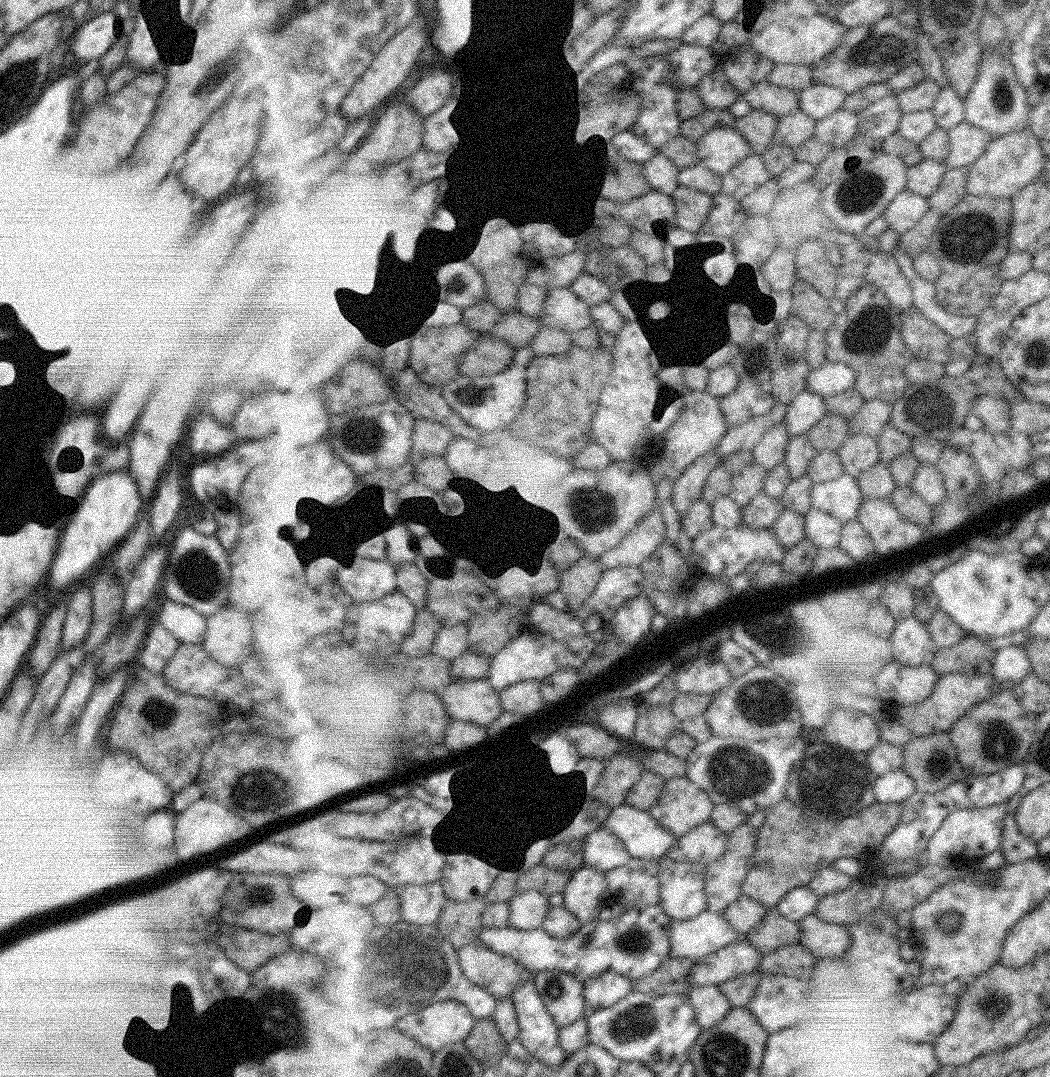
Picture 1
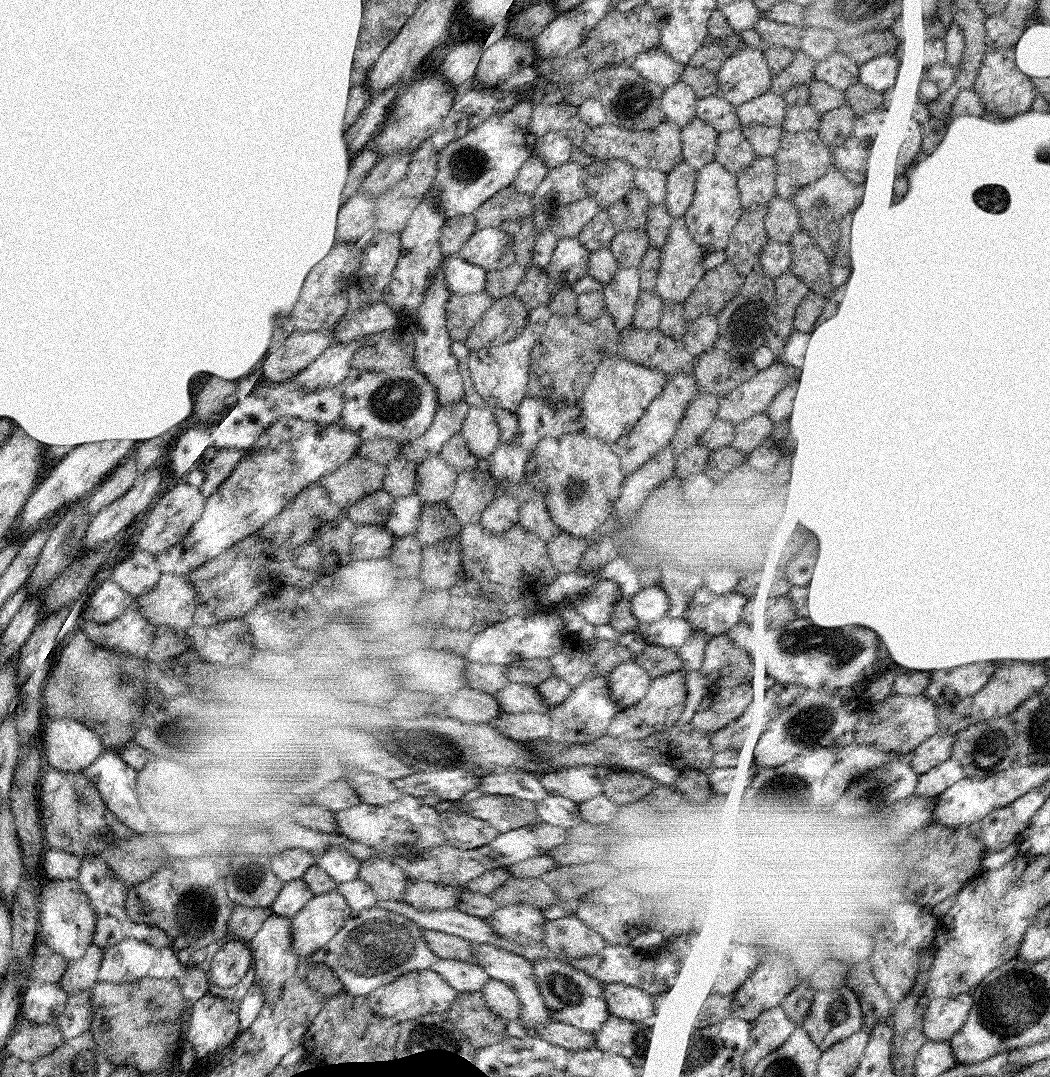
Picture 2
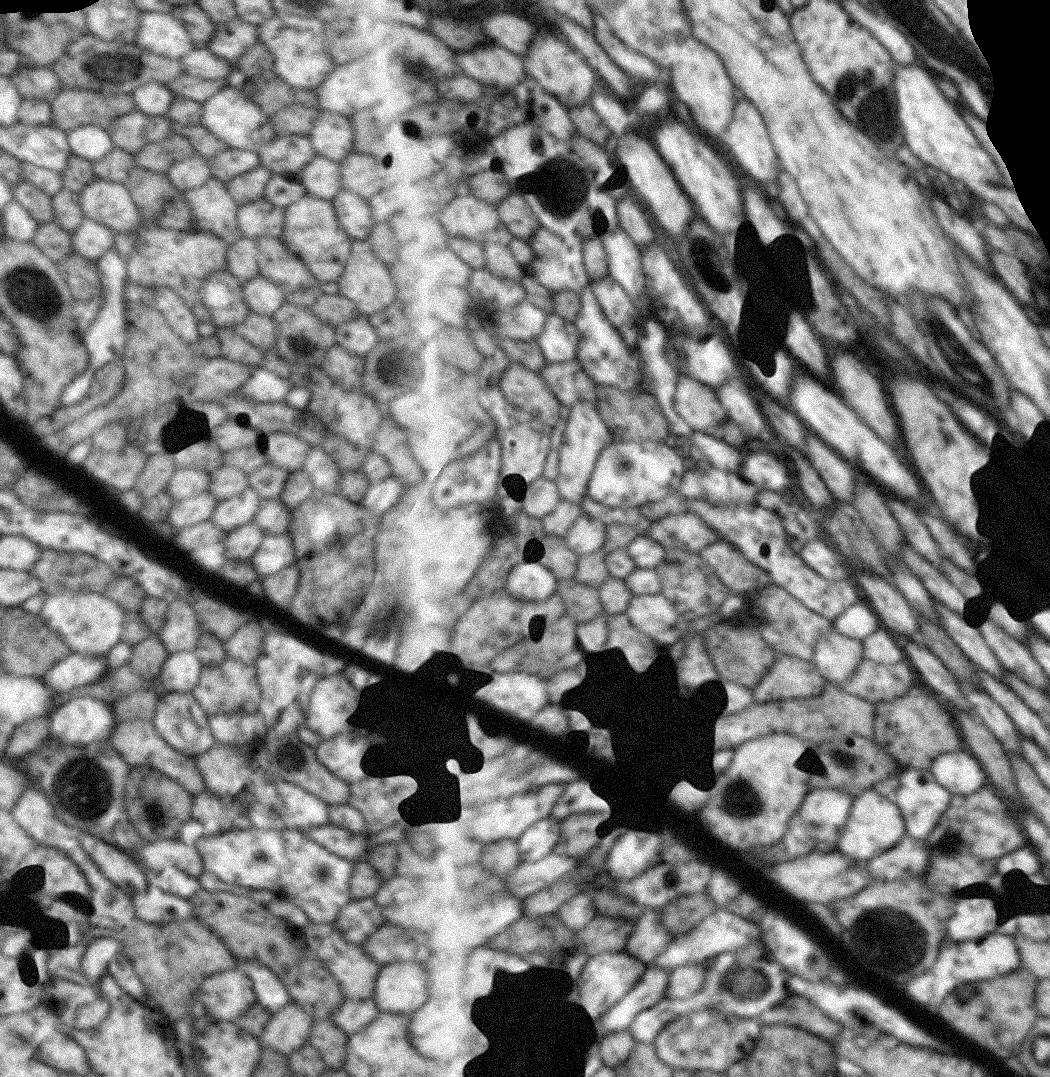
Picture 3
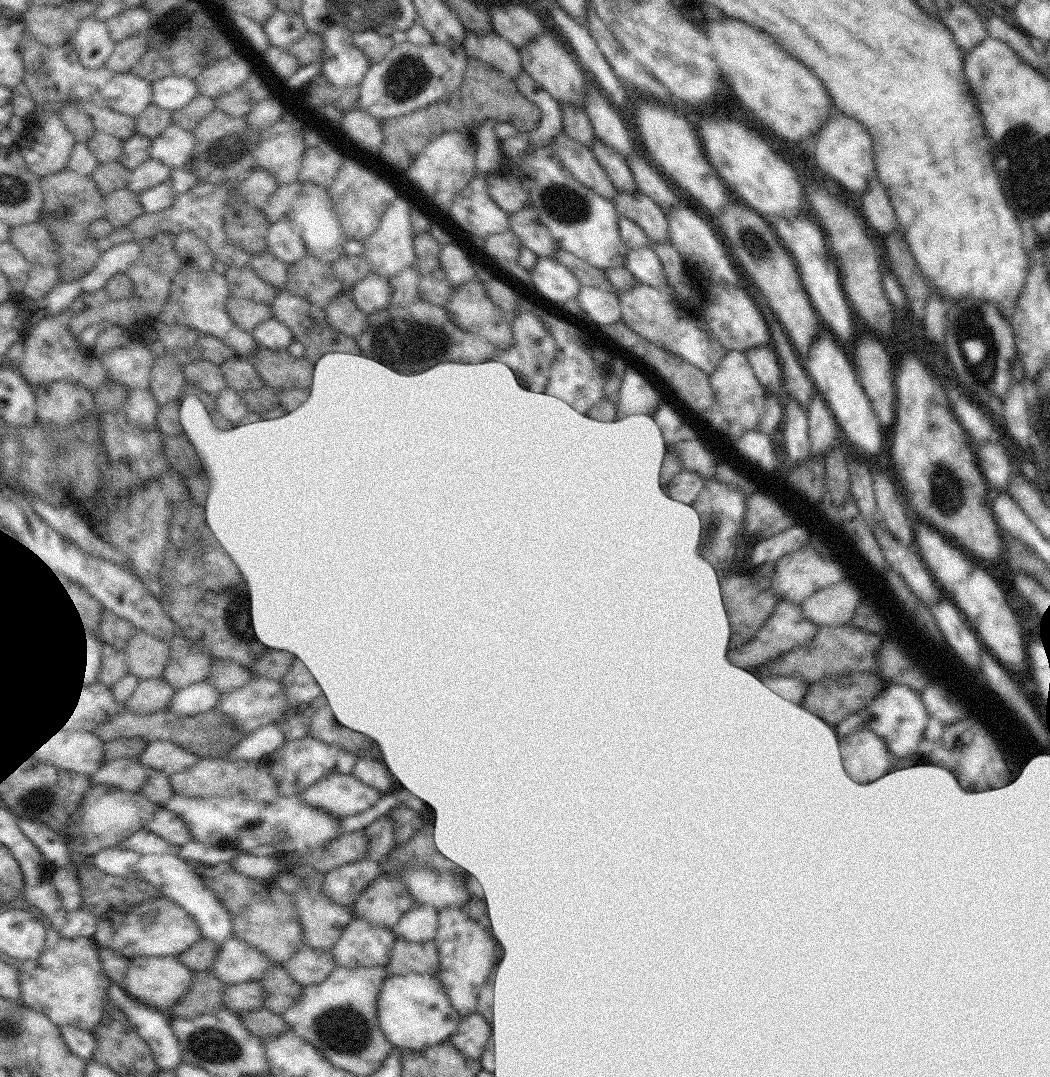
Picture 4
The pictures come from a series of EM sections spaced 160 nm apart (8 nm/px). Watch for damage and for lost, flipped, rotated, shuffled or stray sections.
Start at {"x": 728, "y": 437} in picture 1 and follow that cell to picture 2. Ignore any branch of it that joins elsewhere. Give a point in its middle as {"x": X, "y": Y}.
{"x": 755, "y": 398}

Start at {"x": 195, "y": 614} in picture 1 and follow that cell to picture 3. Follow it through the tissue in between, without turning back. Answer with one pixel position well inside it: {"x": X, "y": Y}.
{"x": 857, "y": 623}

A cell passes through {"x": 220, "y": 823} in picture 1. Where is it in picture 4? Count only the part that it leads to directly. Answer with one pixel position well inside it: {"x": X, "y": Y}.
{"x": 858, "y": 762}

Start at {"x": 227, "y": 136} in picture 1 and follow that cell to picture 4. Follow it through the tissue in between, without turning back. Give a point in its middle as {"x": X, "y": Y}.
{"x": 771, "y": 85}

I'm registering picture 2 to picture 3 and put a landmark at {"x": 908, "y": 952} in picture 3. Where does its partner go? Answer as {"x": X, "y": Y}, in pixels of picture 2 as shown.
{"x": 186, "y": 931}

